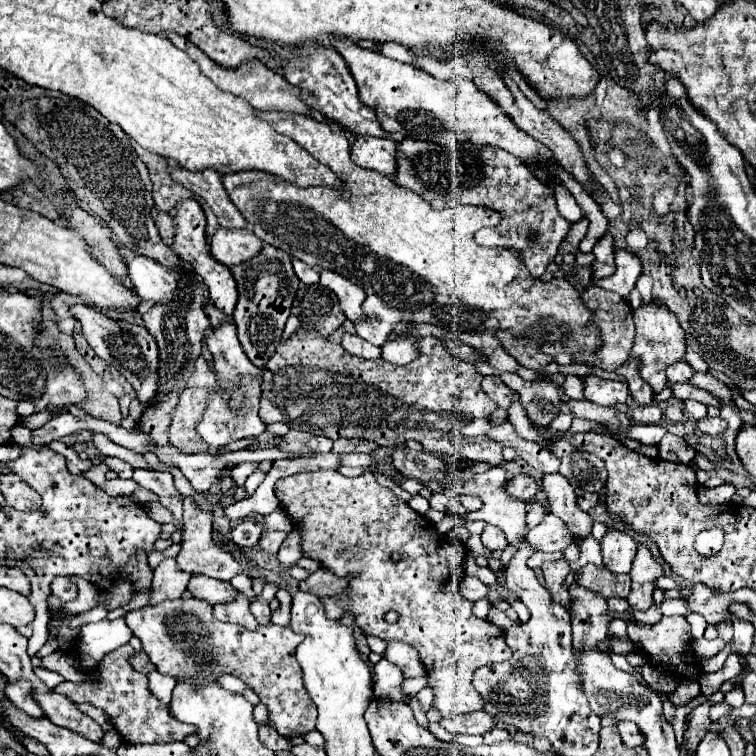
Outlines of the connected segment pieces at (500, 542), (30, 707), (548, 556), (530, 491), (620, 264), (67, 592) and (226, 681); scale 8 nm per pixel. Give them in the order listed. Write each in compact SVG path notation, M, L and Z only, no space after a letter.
M486 526L484 528L484 532L482 532L482 542L484 542L484 546L488 548L488 550L492 550L492 552L500 552L500 550L504 550L506 548L506 536L504 534L500 534L500 530L494 530L494 526Z
M24 680L6 682L6 690L4 692L6 692L6 698L10 698L20 710L28 712L30 716L40 716L42 714L42 708L38 706L38 702L32 696L34 686L30 682L24 682Z
M536 552L536 554L532 554L532 556L530 556L530 558L528 558L528 566L530 568L538 568L538 566L542 566L542 564L544 564L544 562L556 561L562 557L563 557L562 552L556 552L556 553L542 552L542 554L538 554L538 552Z
M518 474L508 482L508 494L514 498L518 496L520 500L524 500L528 504L528 502L532 502L532 498L536 494L536 482L526 474Z
M616 250L616 272L608 278L596 280L596 284L604 290L612 290L620 294L622 298L628 298L632 288L636 286L636 280L642 272L640 258L628 250Z
M56 578L52 582L52 594L58 596L62 602L68 602L68 600L74 600L76 598L76 584L70 580L70 578Z
M224 674L220 678L220 686L226 688L228 692L232 692L232 694L244 694L244 690L246 690L246 684L240 678L234 678L234 676L228 676L228 674Z

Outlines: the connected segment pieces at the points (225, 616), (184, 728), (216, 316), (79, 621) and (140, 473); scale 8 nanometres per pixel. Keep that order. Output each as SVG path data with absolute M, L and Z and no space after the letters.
M238 592L236 600L230 604L218 604L214 606L214 616L220 622L230 622L230 624L240 624L246 630L256 630L258 622L252 616L250 608L248 608L248 600L242 592Z
M126 644L124 648L112 652L112 656L106 656L102 660L102 664L94 670L90 682L86 682L86 684L62 682L54 688L54 692L64 694L74 704L88 702L98 708L104 708L106 714L110 716L114 728L130 744L166 744L172 740L174 742L184 740L188 734L196 732L196 728L192 728L190 724L178 722L172 716L170 708L152 696L152 692L148 690L148 678L144 674L136 672L134 668L130 668L130 664L128 664L128 656L132 656L132 652L134 652L132 646Z
M206 302L206 304L204 304L204 312L206 312L206 316L210 318L212 328L218 328L222 322L232 322L232 318L230 318L228 314L220 312L220 310L218 310L216 306L212 306L210 302Z
M96 606L96 608L88 610L88 612L82 612L82 614L76 616L74 620L70 620L70 622L72 622L70 626L72 626L72 628L80 628L80 626L84 626L84 624L88 624L88 622L100 622L104 616L106 616L106 608Z
M134 470L134 480L146 488L152 490L158 496L180 496L180 492L174 486L170 472L156 472L156 470Z

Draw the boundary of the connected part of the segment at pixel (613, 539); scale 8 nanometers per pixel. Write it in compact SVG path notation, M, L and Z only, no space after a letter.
M608 530L602 538L602 558L606 570L628 574L632 568L636 548L638 546L632 540L632 536L618 530Z

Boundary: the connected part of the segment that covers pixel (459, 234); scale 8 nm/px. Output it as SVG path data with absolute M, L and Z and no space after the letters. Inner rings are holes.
M256 110L256 116L266 120L278 134L286 134L292 140L296 140L304 150L316 156L316 160L322 160L322 164L328 164L334 174L342 180L346 190L350 192L350 198L342 198L342 190L296 190L294 184L280 182L278 176L258 170L246 170L246 172L234 172L222 176L222 184L236 208L242 212L242 216L252 224L252 232L266 244L284 250L286 254L312 264L322 270L332 270L350 282L362 286L366 292L364 310L372 312L372 316L380 316L380 324L360 324L356 334L364 338L366 342L374 346L382 346L392 328L400 320L416 320L440 326L444 330L462 330L462 332L484 332L484 330L496 330L496 328L512 328L516 334L538 326L538 318L552 316L558 324L566 322L572 328L572 336L566 340L566 344L556 342L554 346L546 344L542 350L548 352L554 348L554 352L574 352L574 350L596 350L602 342L592 328L592 312L584 308L578 290L566 280L566 278L554 278L554 280L540 280L534 278L524 262L514 256L516 252L508 248L484 248L474 242L474 232L482 226L496 226L500 222L500 216L488 208L480 206L456 206L450 210L434 210L424 200L420 200L416 194L408 192L406 188L400 188L394 184L388 176L364 170L356 166L350 160L350 148L348 138L334 130L330 124L294 114L294 112L262 112ZM314 212L318 214L330 214L334 218L340 218L338 222L316 222Z

